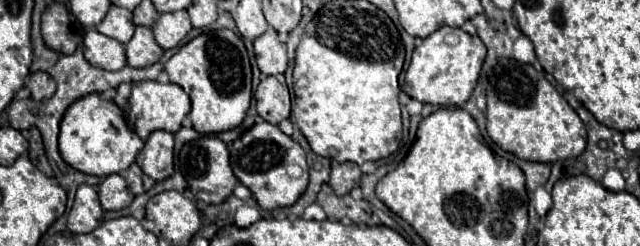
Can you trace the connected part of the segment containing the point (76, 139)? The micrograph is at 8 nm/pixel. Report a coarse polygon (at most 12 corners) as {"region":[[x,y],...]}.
{"region":[[75,101],[61,157],[81,173],[123,173],[143,141],[113,101]]}

